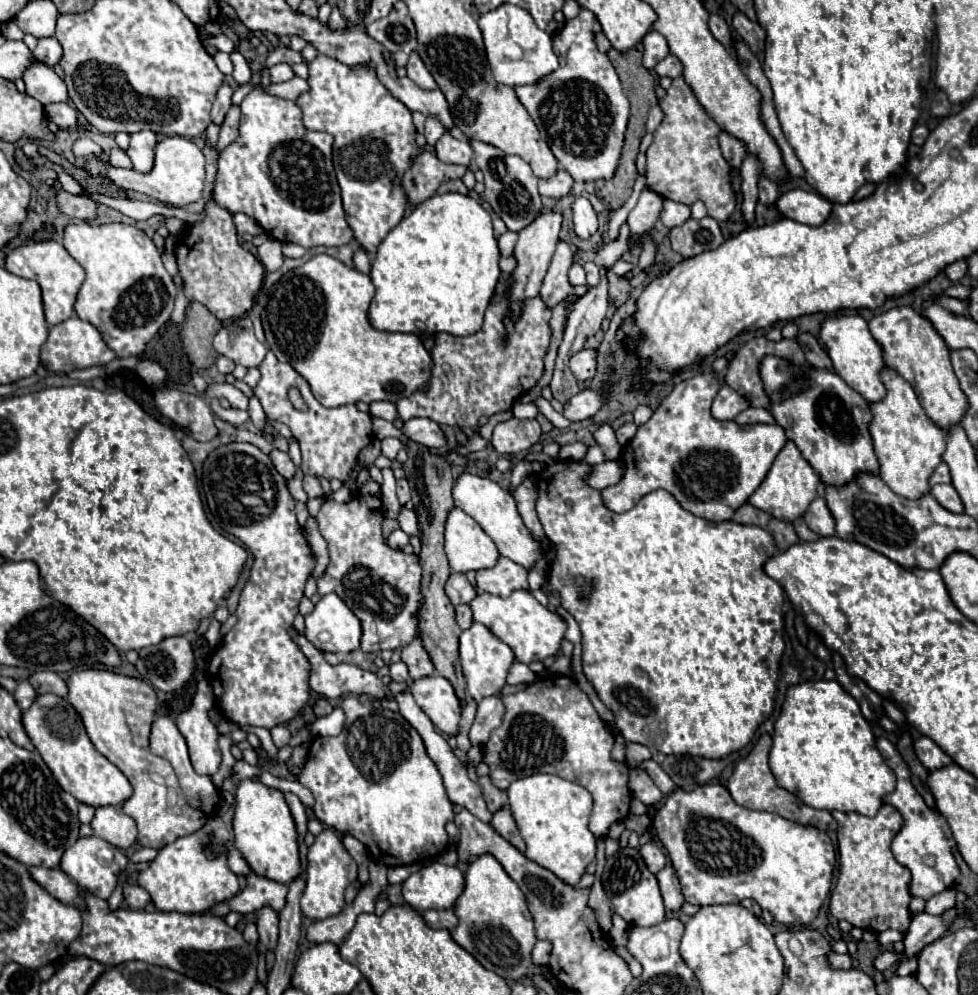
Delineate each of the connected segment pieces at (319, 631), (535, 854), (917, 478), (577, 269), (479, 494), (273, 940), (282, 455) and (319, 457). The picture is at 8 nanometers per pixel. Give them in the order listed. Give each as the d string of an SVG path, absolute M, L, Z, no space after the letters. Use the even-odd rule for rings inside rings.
M331 592L319 600L319 604L309 616L305 616L305 634L307 640L323 652L353 652L359 648L363 630L359 618L349 610L349 606L345 606L345 602Z
M533 774L515 780L509 788L509 810L527 844L525 856L557 874L567 884L577 884L587 864L595 858L597 838L589 830L593 798L583 786L553 774Z
M887 366L881 368L881 380L887 394L883 400L869 404L873 414L869 432L873 438L875 456L879 460L879 476L895 494L905 498L921 498L925 492L929 492L927 478L935 466L941 464L941 454L945 450L945 430L925 414L915 390L897 374L897 370Z
M575 262L575 264L569 268L569 282L575 284L575 286L587 282L587 280L585 280L585 270L583 270L583 266L581 266L579 262Z
M465 472L453 486L453 500L455 500L457 508L467 512L471 518L475 518L475 522L495 542L501 556L517 562L519 566L525 566L525 570L531 570L539 560L543 560L543 546L531 534L531 530L523 524L509 490L503 490L497 482L493 482L485 476Z
M261 908L257 912L257 932L259 932L259 942L267 950L275 950L279 936L279 914L271 908Z
M273 450L273 452L271 452L271 460L273 460L273 464L275 464L277 472L279 472L279 474L281 474L285 480L291 480L291 478L295 476L297 466L293 464L293 460L291 460L291 456L289 456L287 452Z
M273 352L265 356L265 360L259 366L261 380L257 388L253 390L255 396L261 400L267 420L283 422L289 426L293 436L297 438L301 446L301 470L303 474L315 474L323 476L327 480L349 480L349 474L357 466L357 454L371 444L373 432L371 432L371 416L367 412L357 410L355 404L341 406L341 408L325 408L321 406L315 396L311 394L311 388L307 380L289 364L283 364L275 358ZM297 388L301 392L303 402L307 404L307 410L297 410L293 402L289 400L289 390Z

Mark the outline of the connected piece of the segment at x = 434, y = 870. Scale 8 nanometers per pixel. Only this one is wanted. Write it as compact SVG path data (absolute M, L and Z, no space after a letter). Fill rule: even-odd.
M433 862L403 882L403 898L415 910L451 908L463 890L463 872L457 866Z

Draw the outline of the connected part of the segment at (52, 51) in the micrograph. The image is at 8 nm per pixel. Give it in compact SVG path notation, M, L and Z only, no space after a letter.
M49 36L49 38L39 38L39 44L37 48L33 50L35 58L47 66L55 66L61 58L61 44L57 42L55 36Z

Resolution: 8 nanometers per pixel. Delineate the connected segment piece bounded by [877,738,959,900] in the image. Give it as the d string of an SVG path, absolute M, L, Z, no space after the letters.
M877 738L877 750L883 754L889 768L897 776L897 788L895 788L895 792L885 796L885 804L895 806L905 818L905 824L899 830L899 834L895 836L893 846L891 846L895 860L911 872L911 882L909 882L911 896L929 900L929 898L953 888L959 878L959 866L957 866L955 854L953 854L953 848L955 848L953 834L949 830L947 820L937 810L929 808L925 804L925 800L919 796L919 792L913 788L913 784L909 782L909 768L905 764L905 760L901 758L901 754L895 750L895 746L887 738Z

